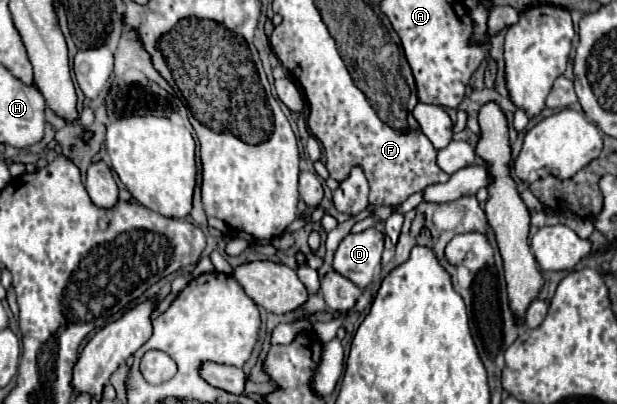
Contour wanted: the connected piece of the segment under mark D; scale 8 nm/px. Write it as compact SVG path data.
M374 228L348 234L334 252L334 270L364 290L372 282L374 270L380 266L382 250L384 234Z

